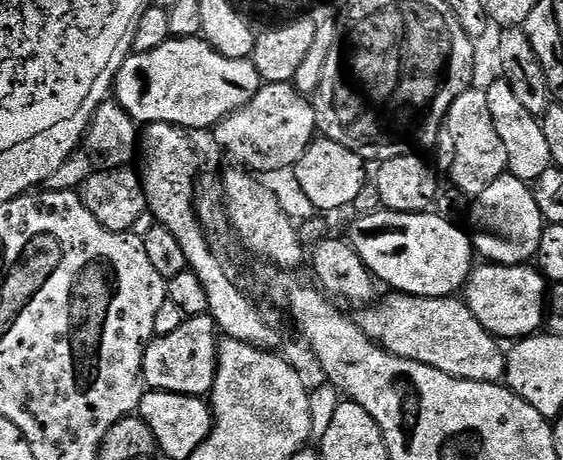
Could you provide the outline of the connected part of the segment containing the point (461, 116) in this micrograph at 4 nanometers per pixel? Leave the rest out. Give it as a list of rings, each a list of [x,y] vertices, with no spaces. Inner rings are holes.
[[[468,88],[455,94],[455,102],[447,114],[446,129],[451,134],[450,149],[455,155],[453,164],[449,168],[449,174],[453,181],[454,189],[460,194],[478,196],[493,184],[502,174],[508,173],[507,149],[499,129],[493,118],[493,112],[489,106],[486,89]]]

